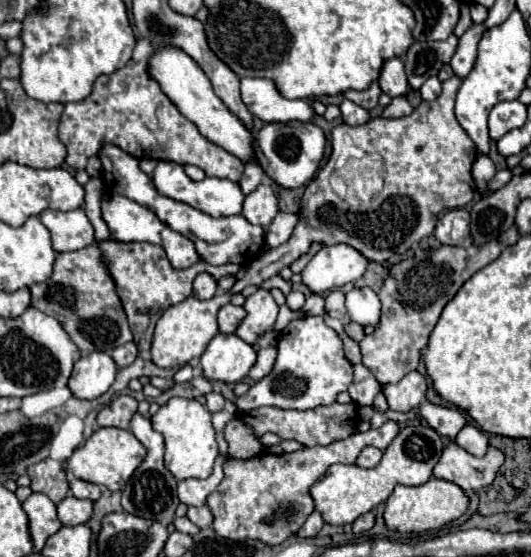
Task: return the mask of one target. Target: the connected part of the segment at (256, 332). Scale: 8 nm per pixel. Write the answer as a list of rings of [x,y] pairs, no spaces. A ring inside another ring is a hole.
[[[257,289],[253,295],[249,295],[245,299],[243,309],[247,311],[247,315],[243,317],[243,321],[237,327],[237,335],[249,343],[249,345],[257,345],[257,339],[273,329],[273,323],[277,319],[277,303],[273,301],[271,291],[265,289]]]

